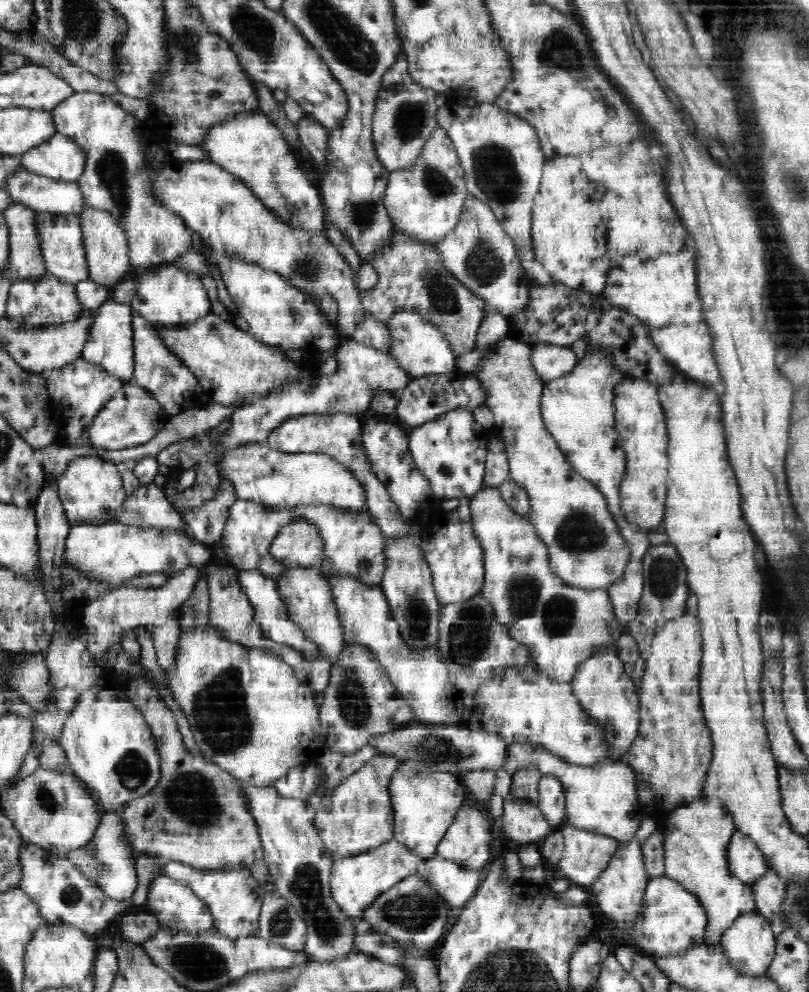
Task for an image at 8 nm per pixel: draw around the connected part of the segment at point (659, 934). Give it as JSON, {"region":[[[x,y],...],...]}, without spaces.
{"region":[[[664,874],[648,881],[642,914],[629,931],[629,936],[638,944],[638,950],[643,954],[665,957],[704,944],[708,924],[707,912],[698,896],[686,890],[676,879],[668,878]]]}

